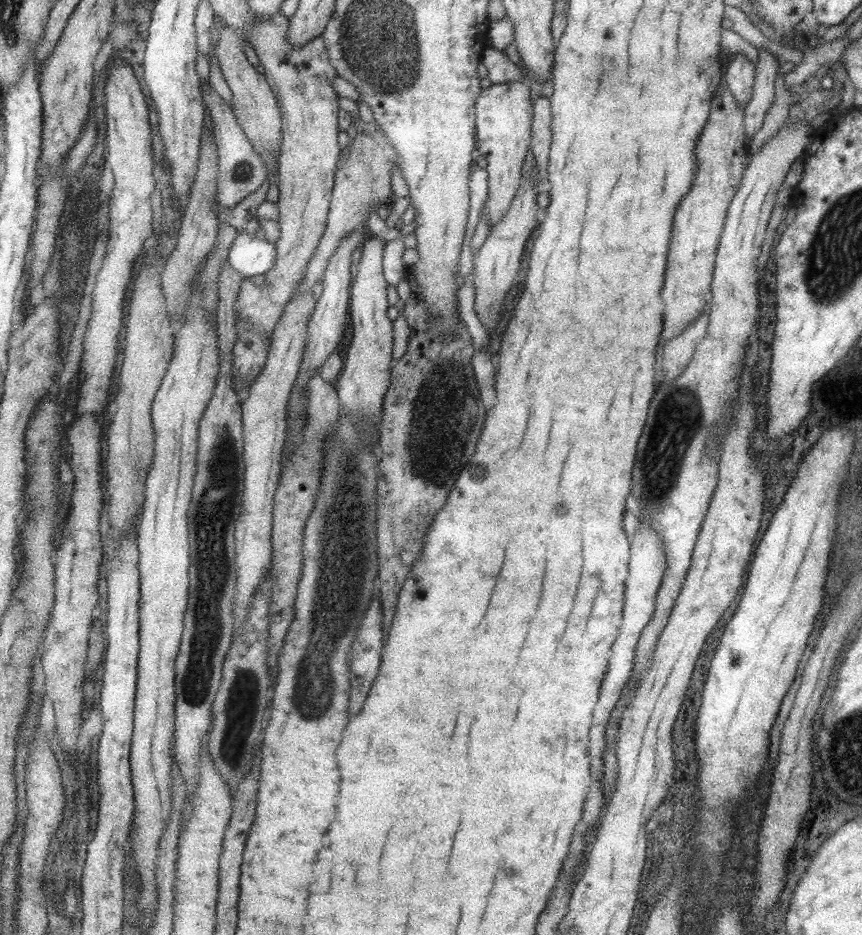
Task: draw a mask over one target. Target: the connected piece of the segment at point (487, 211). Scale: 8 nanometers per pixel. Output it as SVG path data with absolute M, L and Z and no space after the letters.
M506 82L482 89L476 99L477 149L487 160L488 198L481 207L480 216L490 219L490 230L506 211L522 184L522 165L532 144L532 117L534 104L530 100L529 84Z

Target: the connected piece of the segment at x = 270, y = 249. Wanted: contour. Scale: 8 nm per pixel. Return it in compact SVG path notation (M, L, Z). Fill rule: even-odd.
M243 234L230 244L227 260L230 266L243 278L266 274L276 262L276 246L266 239L256 238L255 234Z

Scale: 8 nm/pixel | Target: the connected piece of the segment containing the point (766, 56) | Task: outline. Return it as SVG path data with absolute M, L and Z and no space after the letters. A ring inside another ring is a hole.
M758 48L759 59L755 66L755 84L750 102L744 108L744 128L748 144L756 132L762 128L764 118L775 101L774 83L778 74L780 62L767 48Z

